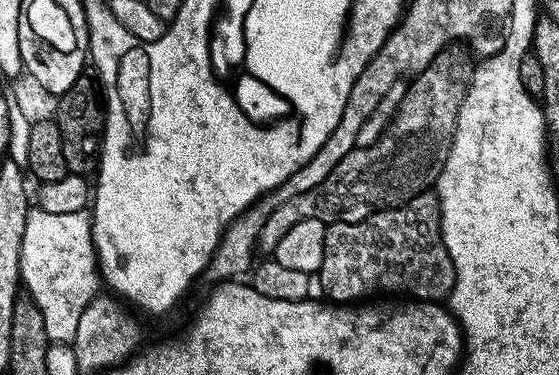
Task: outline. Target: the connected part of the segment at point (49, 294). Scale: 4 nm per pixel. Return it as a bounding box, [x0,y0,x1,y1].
[21,207,99,342]

